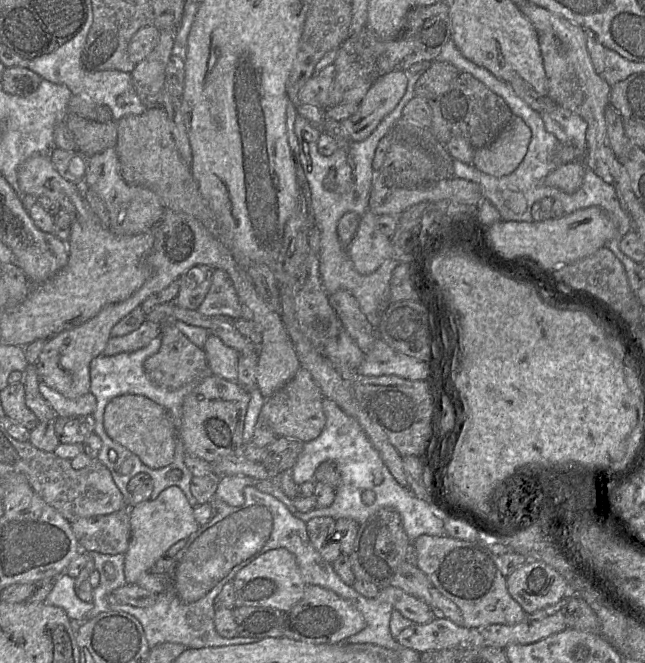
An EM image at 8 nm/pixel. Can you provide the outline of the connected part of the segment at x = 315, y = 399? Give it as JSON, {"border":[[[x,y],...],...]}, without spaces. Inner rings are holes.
{"border":[[[300,367],[295,375],[271,397],[266,398],[261,418],[277,436],[309,442],[323,431],[326,417],[322,408],[324,396],[310,372]]]}

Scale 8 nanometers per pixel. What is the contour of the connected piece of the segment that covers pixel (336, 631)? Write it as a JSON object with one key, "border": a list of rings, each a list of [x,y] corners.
{"border":[[[307,585],[302,599],[286,612],[283,637],[313,644],[337,644],[366,626],[361,612],[349,601],[318,585]]]}

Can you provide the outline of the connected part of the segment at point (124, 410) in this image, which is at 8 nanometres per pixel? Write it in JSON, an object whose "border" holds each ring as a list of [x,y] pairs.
{"border":[[[124,394],[112,398],[104,410],[104,428],[111,439],[130,450],[152,469],[163,468],[173,461],[178,438],[177,428],[164,407],[143,395]]]}

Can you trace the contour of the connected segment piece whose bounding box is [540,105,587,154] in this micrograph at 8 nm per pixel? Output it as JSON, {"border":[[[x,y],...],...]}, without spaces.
{"border":[[[556,105],[553,110],[540,113],[545,128],[561,144],[585,150],[587,123],[576,113]]]}

